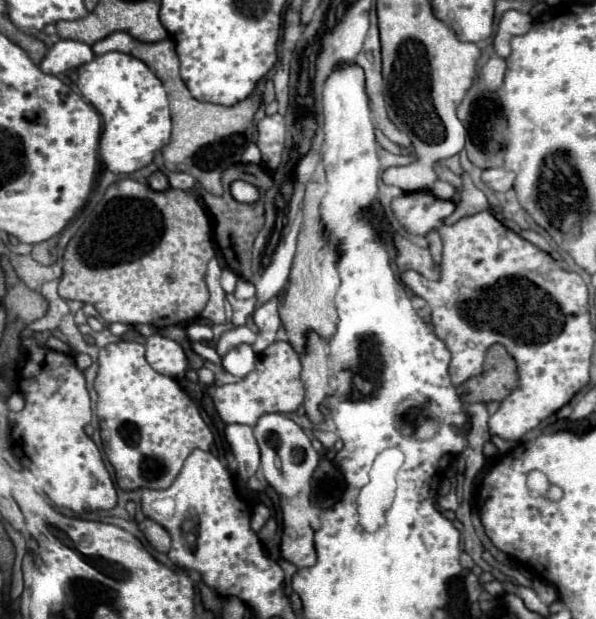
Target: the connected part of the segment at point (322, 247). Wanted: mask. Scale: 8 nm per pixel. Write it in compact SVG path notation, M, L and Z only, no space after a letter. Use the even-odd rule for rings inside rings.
M309 183L305 189L305 209L303 209L303 227L299 233L297 253L293 259L291 275L285 285L285 293L279 301L279 315L281 323L287 331L289 343L297 353L305 351L305 333L309 329L317 331L323 339L329 339L335 333L337 325L337 311L333 305L333 297L339 289L339 273L335 269L337 253L333 251L331 243L325 239L319 219L319 201L323 197L323 185Z

